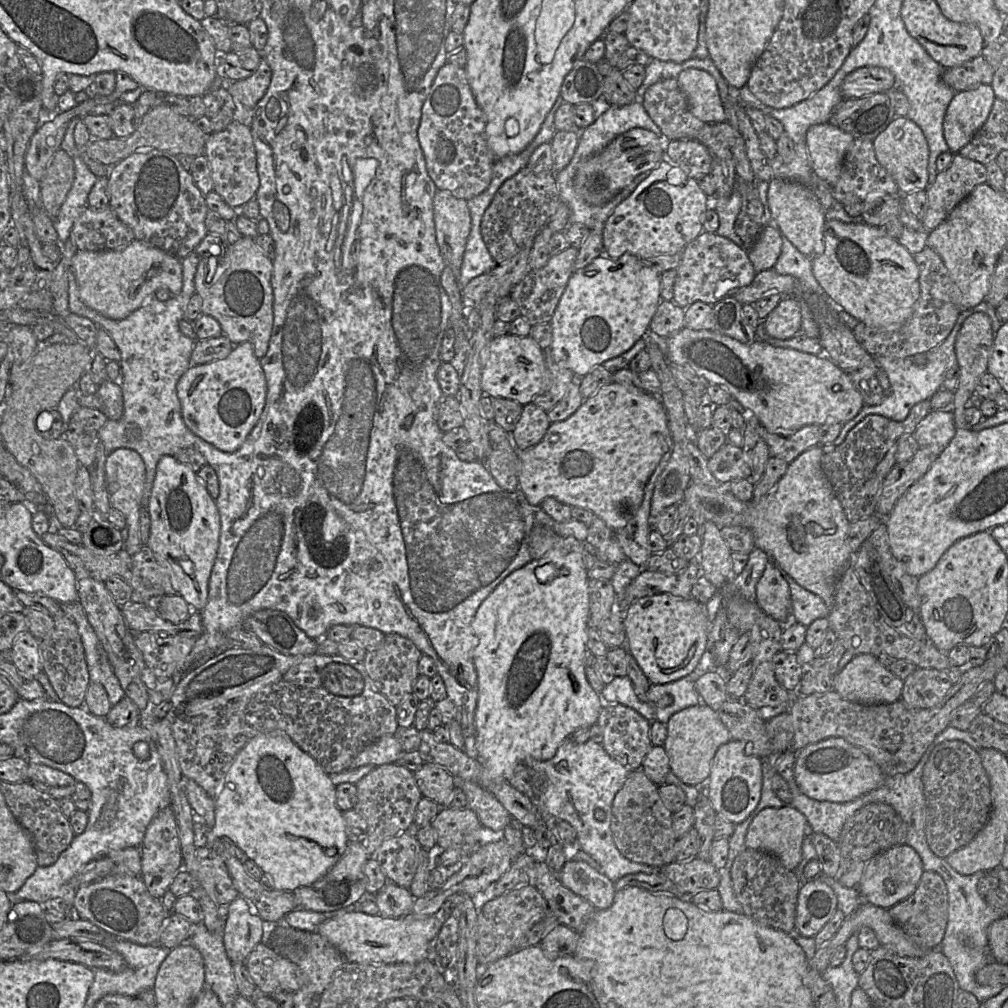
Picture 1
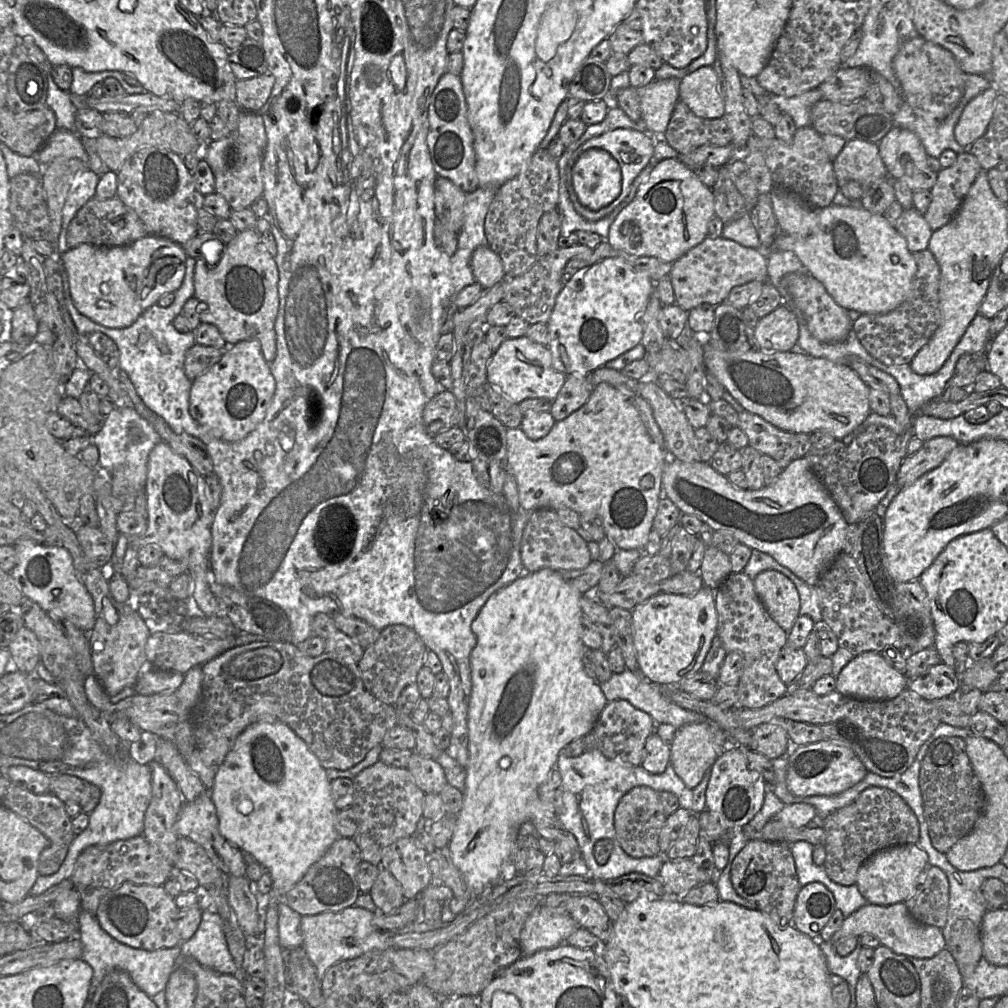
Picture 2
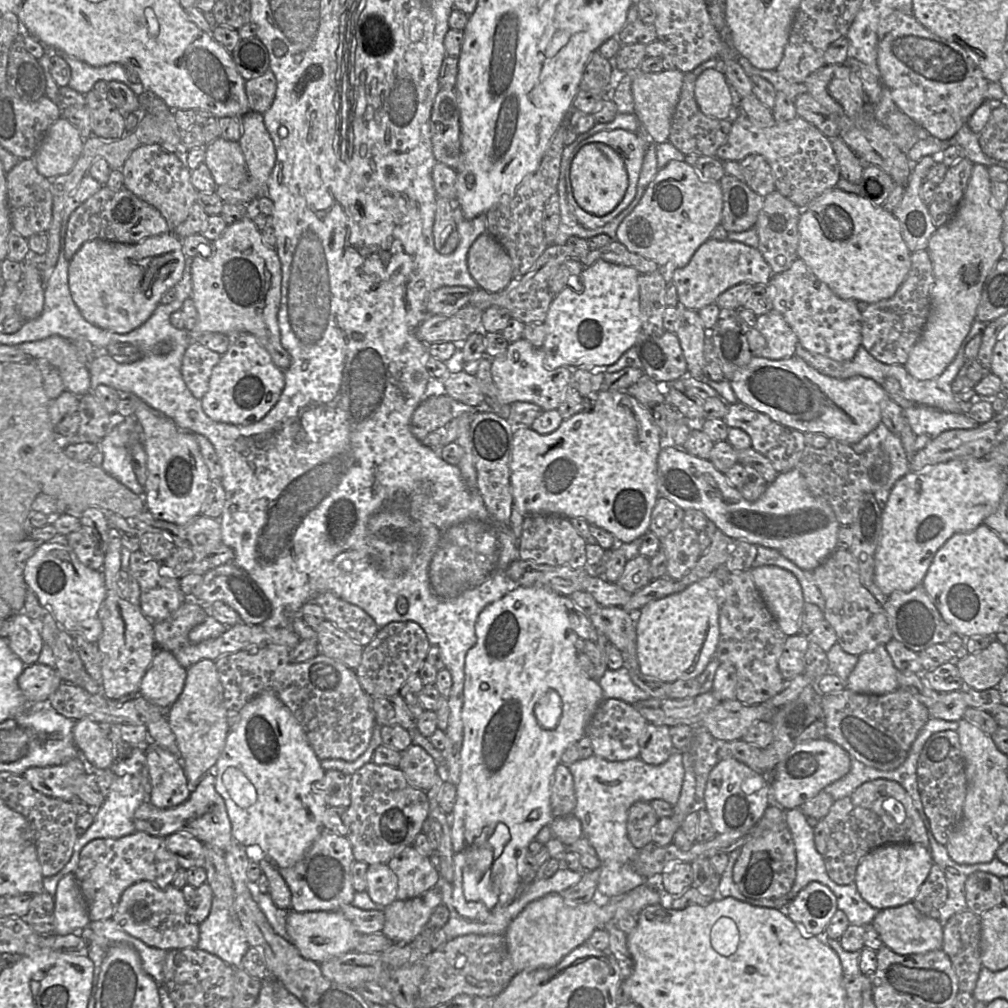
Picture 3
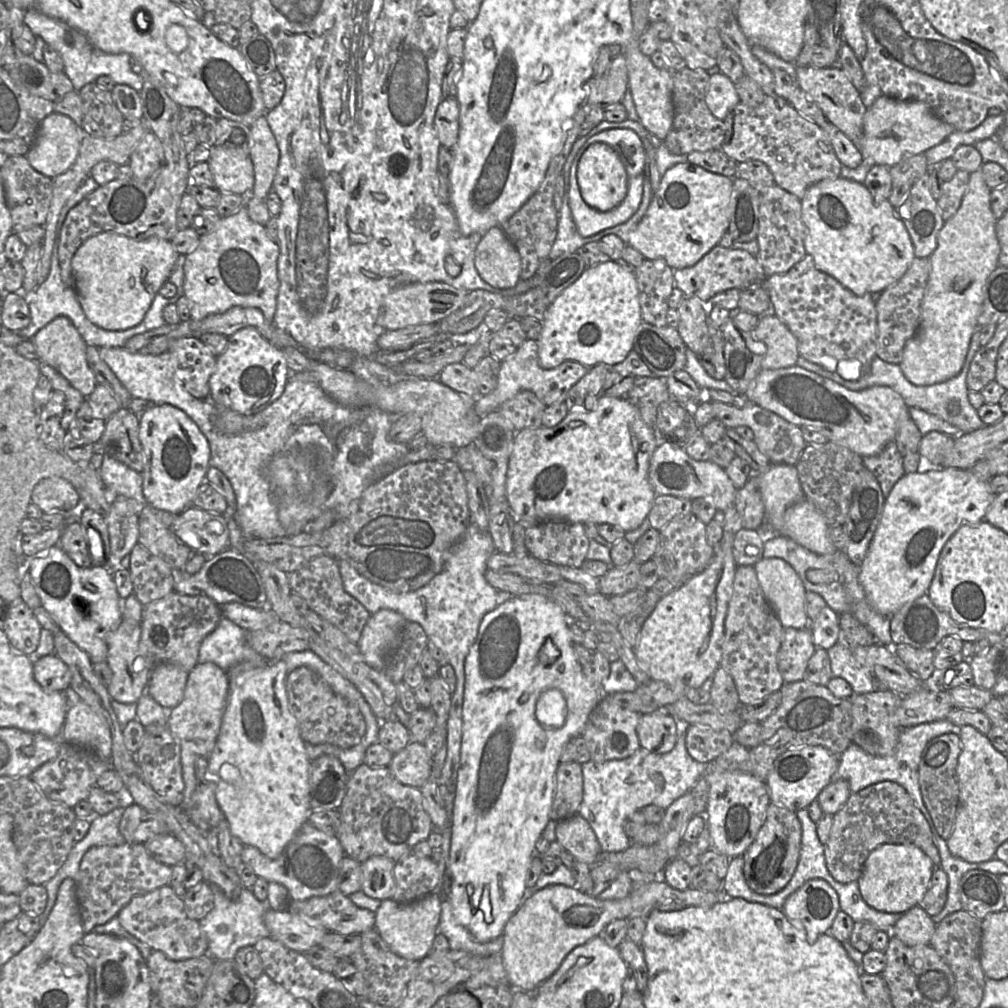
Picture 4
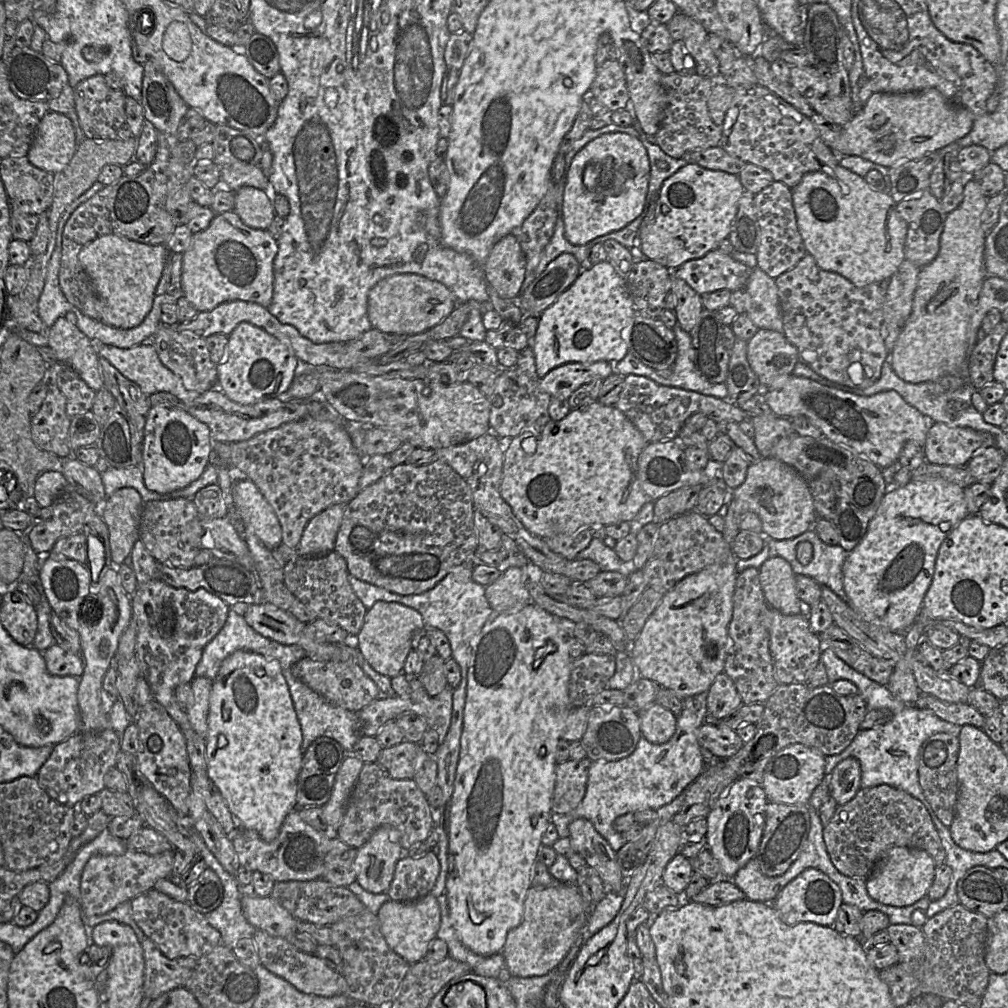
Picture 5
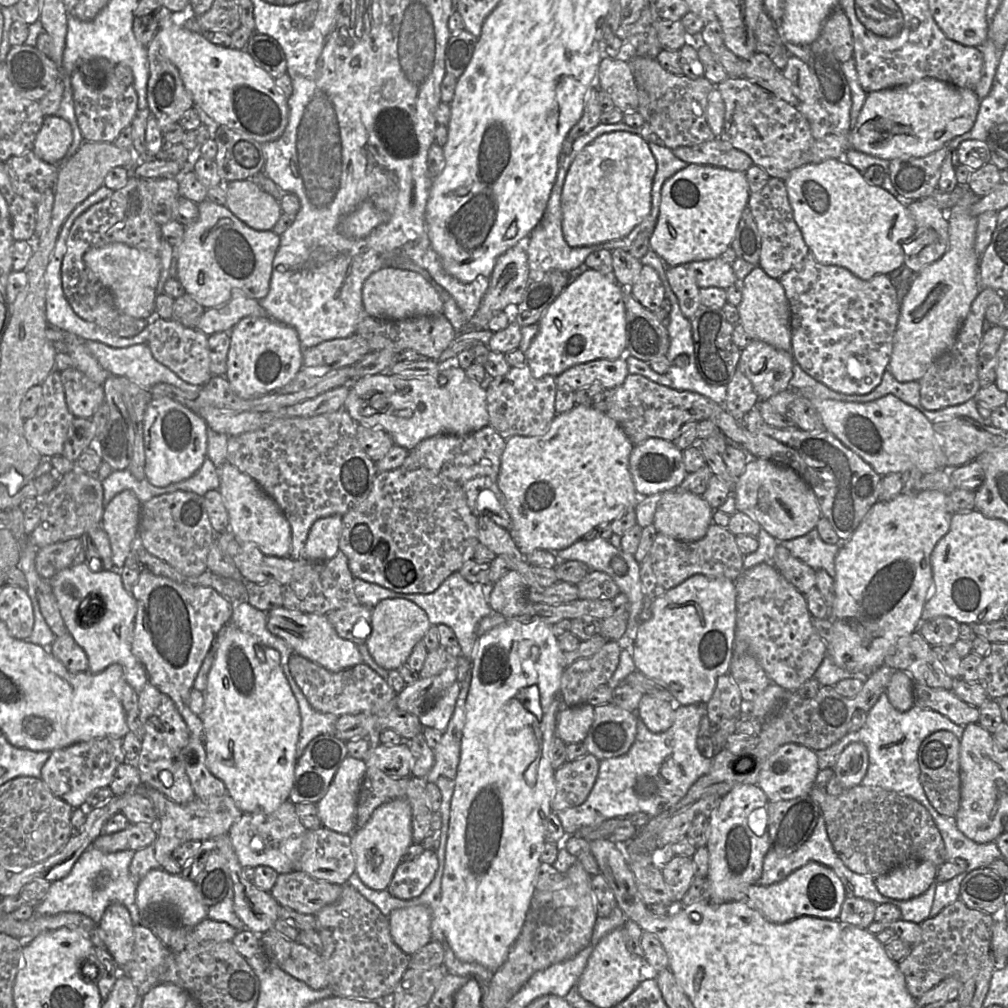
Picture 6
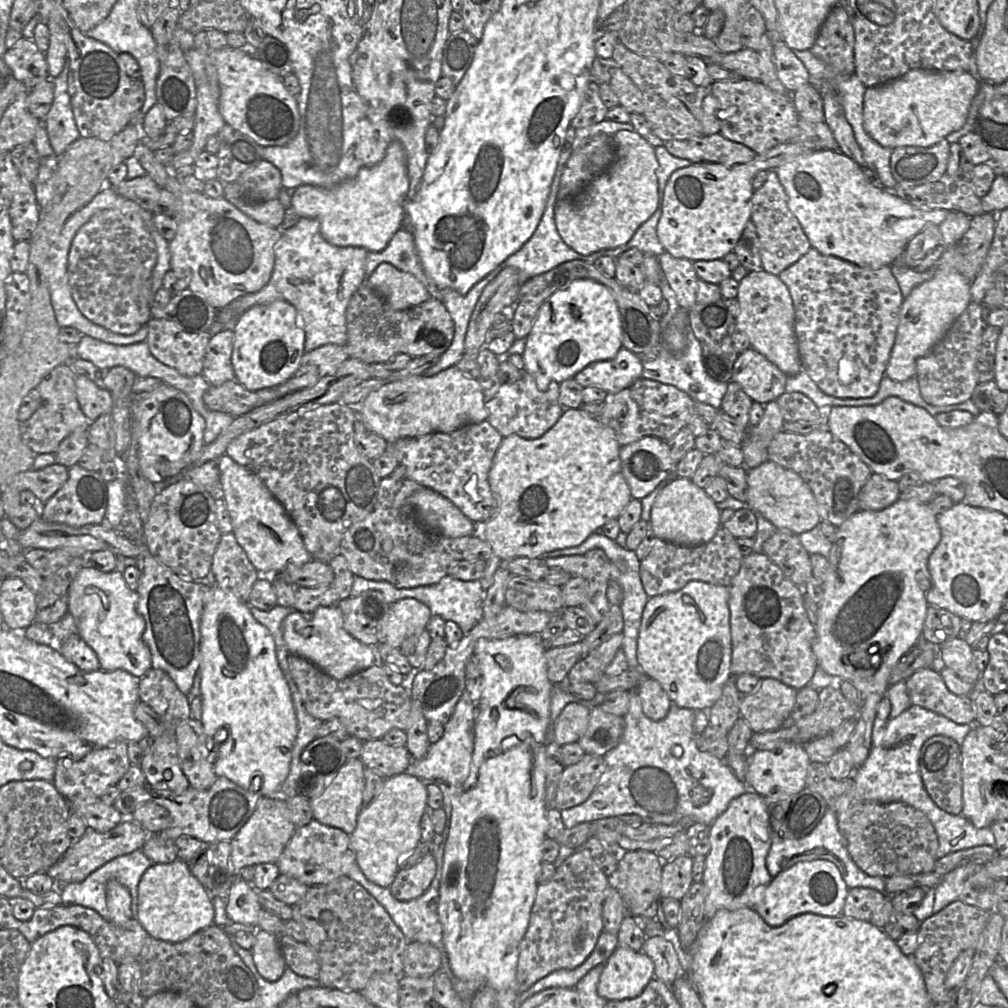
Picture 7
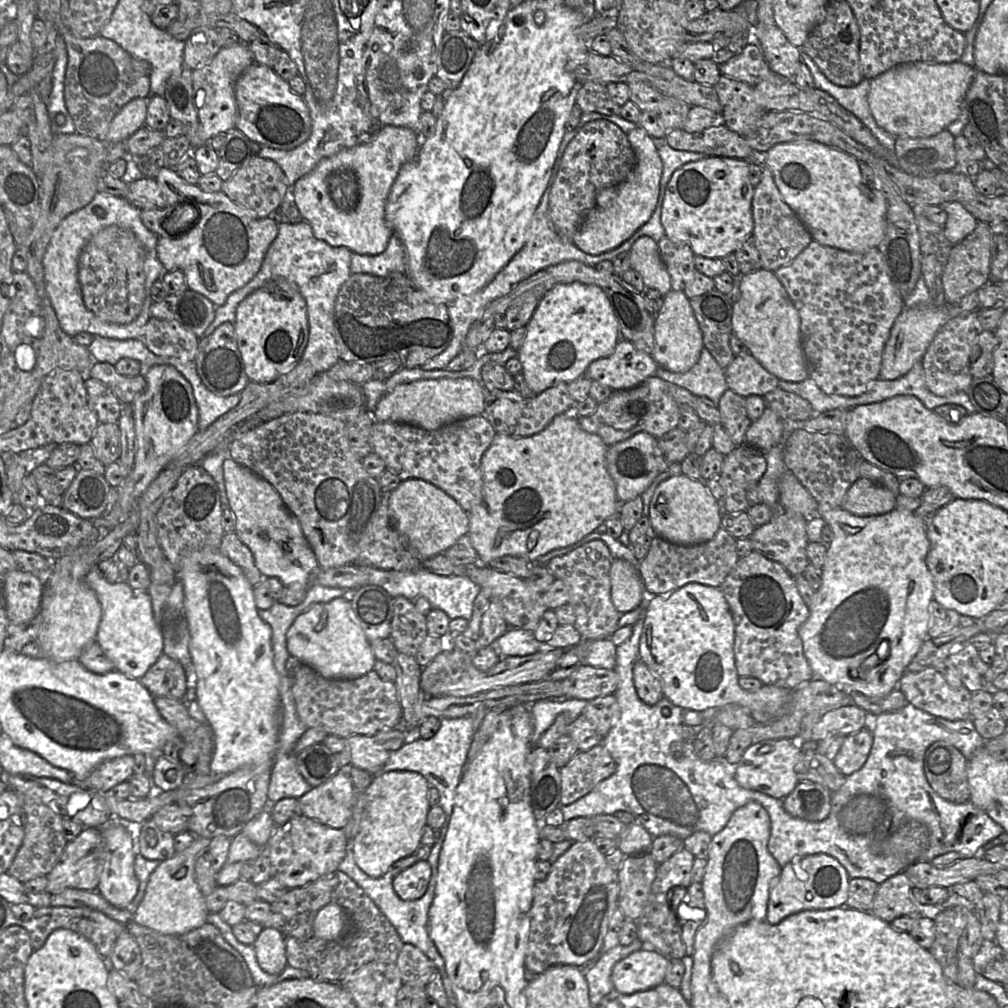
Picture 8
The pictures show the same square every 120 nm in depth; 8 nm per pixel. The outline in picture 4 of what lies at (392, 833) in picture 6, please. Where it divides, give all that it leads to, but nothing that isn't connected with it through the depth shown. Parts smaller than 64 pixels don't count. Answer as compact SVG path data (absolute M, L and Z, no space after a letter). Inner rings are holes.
M372 856L361 863L362 888L372 898L383 901L392 898L395 890L395 861L384 856Z

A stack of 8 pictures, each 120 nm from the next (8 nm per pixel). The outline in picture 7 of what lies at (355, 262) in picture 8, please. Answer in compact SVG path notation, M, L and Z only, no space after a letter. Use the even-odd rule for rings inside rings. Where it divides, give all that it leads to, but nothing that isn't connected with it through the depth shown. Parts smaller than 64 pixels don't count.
M401 227L382 251L368 253L365 263L366 280L381 263L389 263L403 272L412 274L423 284L431 297L442 301L441 291L421 265L413 235L407 227Z

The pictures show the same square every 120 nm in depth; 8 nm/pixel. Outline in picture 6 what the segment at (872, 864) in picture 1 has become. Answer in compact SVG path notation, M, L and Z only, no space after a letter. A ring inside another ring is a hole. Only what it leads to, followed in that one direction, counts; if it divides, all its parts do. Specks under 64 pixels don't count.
M929 861L910 862L875 878L878 891L896 900L915 898L935 882L937 867Z

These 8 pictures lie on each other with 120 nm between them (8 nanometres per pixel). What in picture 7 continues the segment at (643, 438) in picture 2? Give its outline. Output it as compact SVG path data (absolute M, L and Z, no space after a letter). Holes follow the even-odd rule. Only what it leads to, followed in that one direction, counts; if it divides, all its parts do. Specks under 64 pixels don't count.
M582 408L565 409L556 424L544 435L537 439L526 439L517 434L504 437L498 447L488 475L488 481L497 502L496 513L482 525L476 524L476 534L486 540L492 548L492 556L486 561L483 578L480 579L482 588L487 591L494 581L495 571L504 563L516 557L539 558L543 554L558 550L576 547L583 543L592 533L600 531L601 527L612 519L617 519L625 507L632 500L630 487L623 475L620 459L619 444L614 431L601 423L599 417L593 417Z

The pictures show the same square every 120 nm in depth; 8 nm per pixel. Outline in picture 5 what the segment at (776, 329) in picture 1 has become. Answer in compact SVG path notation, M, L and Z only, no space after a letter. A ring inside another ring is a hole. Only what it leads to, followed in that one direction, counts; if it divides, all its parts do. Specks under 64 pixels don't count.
M759 329L747 342L747 359L761 385L765 385L778 376L792 374L798 351L783 332Z

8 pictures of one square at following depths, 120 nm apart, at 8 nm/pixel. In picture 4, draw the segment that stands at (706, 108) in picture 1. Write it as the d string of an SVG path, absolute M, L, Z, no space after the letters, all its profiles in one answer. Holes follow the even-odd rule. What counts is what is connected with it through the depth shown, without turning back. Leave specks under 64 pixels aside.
M719 72L710 75L705 102L712 115L724 121L740 100L735 84Z

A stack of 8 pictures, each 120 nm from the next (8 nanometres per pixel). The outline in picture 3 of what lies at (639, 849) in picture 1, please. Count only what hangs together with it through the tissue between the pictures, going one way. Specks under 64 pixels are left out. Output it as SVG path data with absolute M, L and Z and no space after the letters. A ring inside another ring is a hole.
M637 801L632 804L627 818L627 834L635 848L641 849L653 842L652 830L659 819L650 802Z

